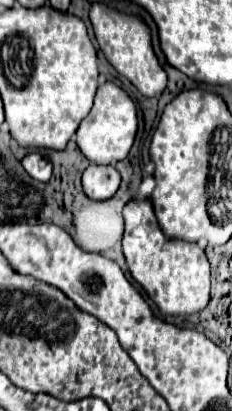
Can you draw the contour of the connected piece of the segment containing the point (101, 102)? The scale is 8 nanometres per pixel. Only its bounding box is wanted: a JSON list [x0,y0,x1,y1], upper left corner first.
[77,82,137,164]

